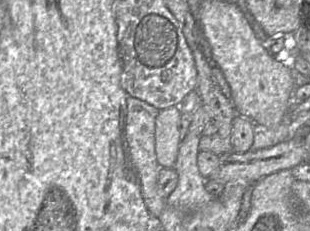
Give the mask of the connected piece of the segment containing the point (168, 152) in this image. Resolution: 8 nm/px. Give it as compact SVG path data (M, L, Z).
M178 106L159 110L155 123L156 158L163 168L173 168L181 144L179 123L181 110Z

